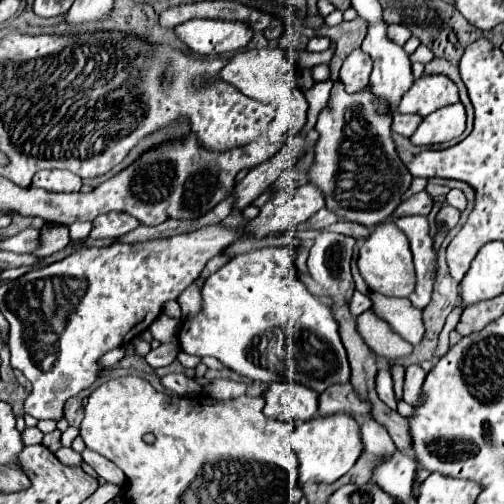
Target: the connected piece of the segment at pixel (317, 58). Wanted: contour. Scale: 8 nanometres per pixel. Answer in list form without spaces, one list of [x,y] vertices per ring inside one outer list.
[[[331,48],[320,53],[313,53],[305,50],[298,54],[296,62],[300,69],[311,68],[319,64],[329,64],[333,56]]]

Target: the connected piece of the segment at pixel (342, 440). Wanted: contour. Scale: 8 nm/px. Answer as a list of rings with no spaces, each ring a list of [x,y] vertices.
[[[316,414],[308,422],[294,428],[292,450],[296,452],[300,462],[300,484],[306,482],[332,484],[354,466],[354,462],[364,450],[360,438],[360,424],[356,418],[348,414],[332,414],[332,416]]]

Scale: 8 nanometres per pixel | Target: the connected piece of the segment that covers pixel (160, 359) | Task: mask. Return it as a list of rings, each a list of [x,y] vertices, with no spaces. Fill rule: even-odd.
[[[178,342],[164,343],[152,349],[145,359],[152,368],[157,369],[170,365],[177,358],[179,351]]]

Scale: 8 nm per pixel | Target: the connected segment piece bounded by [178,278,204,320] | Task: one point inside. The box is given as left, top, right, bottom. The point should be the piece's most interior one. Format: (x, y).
(189, 299)

